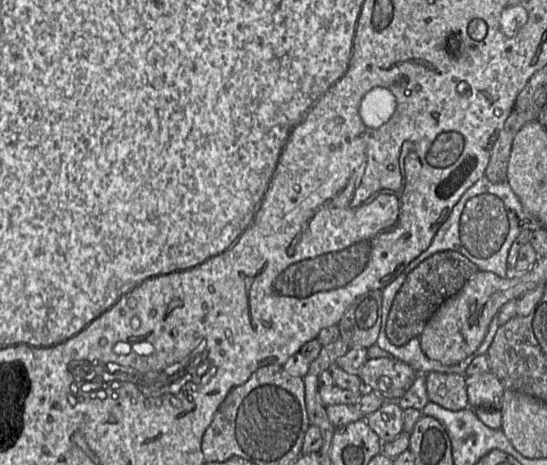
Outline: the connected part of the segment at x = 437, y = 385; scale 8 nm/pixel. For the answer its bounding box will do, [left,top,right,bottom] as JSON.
[426,372,469,411]

